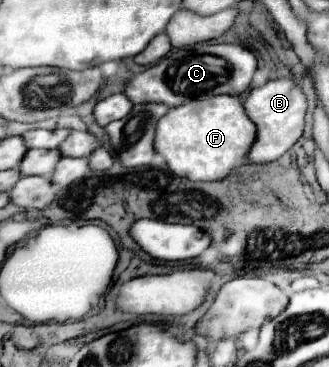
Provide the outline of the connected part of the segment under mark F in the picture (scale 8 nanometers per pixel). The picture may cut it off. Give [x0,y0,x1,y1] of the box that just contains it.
[155,96,255,182]

